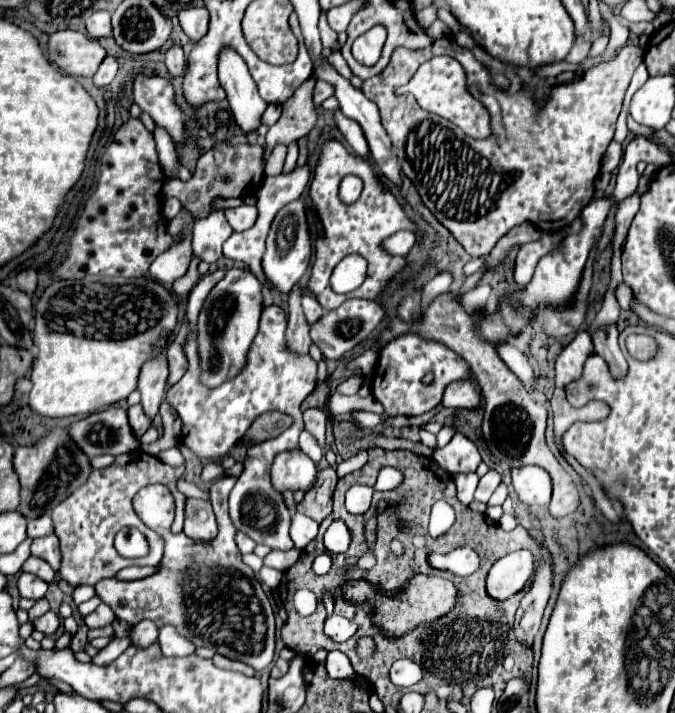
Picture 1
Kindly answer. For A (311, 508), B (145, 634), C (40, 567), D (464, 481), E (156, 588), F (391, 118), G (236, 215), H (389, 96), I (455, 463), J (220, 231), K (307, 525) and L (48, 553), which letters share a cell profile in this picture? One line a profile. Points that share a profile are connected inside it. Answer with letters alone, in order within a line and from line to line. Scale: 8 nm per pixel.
A
B
C
D
E
F H
G
I
J
K
L

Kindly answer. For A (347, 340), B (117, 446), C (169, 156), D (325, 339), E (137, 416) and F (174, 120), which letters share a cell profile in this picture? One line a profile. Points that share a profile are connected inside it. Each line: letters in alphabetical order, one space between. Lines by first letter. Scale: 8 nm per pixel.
A D
B
C
E
F

